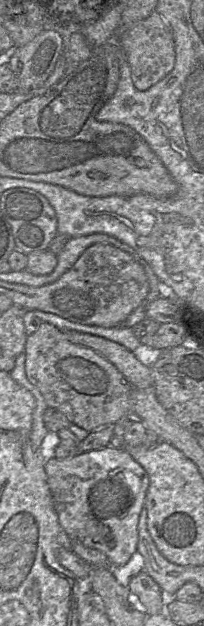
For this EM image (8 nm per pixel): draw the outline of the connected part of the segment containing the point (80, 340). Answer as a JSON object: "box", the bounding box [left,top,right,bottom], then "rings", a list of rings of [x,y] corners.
{"box":[62,331,153,388],"rings":[[[62,331],[65,338],[77,345],[89,347],[110,361],[133,388],[153,387],[151,367],[142,364],[133,352],[113,341],[76,331]]]}

